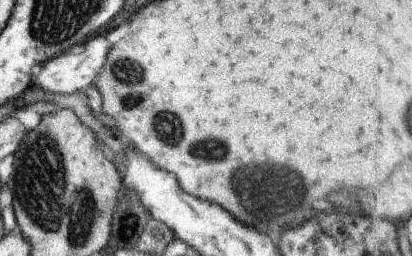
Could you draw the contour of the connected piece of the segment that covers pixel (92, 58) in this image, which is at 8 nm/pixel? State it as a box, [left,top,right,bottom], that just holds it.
[32,34,110,94]

